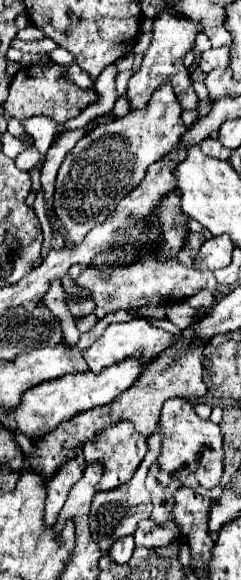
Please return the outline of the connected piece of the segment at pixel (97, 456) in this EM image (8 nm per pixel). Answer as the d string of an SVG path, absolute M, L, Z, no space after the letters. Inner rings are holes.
M119 421L117 425L111 425L111 429L103 429L89 445L83 447L85 461L89 465L99 463L103 467L103 475L97 485L97 491L111 491L111 489L117 489L123 483L127 483L133 477L133 473L137 471L137 467L141 465L145 455L147 455L145 439L137 437L133 425L129 425L127 421Z

